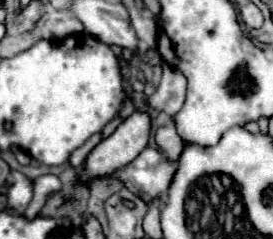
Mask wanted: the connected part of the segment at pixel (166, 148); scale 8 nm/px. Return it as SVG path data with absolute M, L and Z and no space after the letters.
M165 125L155 133L155 141L161 147L161 151L167 155L167 159L175 161L183 151L183 139L177 135L173 125Z

